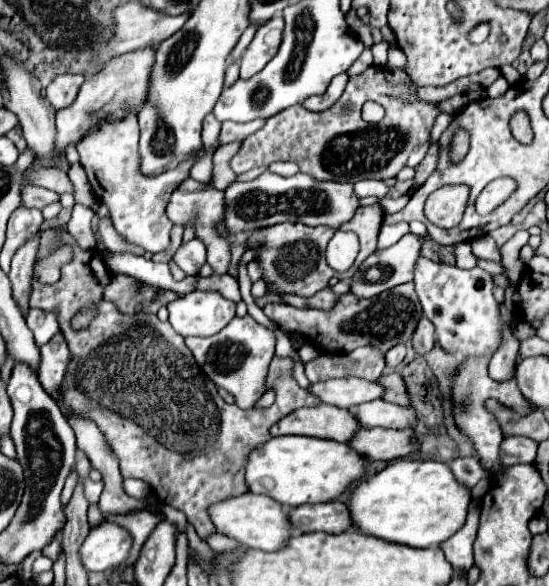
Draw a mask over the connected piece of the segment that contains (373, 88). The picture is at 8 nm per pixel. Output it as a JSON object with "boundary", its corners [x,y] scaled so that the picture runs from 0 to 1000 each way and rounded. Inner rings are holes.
{"boundary":[[[672,114],[665,125],[636,135],[621,169],[596,189],[566,193],[537,179],[515,189],[515,203],[490,203],[475,224],[454,230],[439,244],[417,282],[428,299],[435,299],[472,282],[486,285],[501,275],[534,275],[545,282],[548,295],[577,309],[650,312],[661,302],[701,309],[719,302],[734,285],[760,285],[767,278],[781,254],[781,224],[796,196],[796,176],[760,169],[738,145],[712,148],[698,131],[698,118]],[[665,172],[698,179],[701,200],[694,210],[672,213],[658,203]]]}

